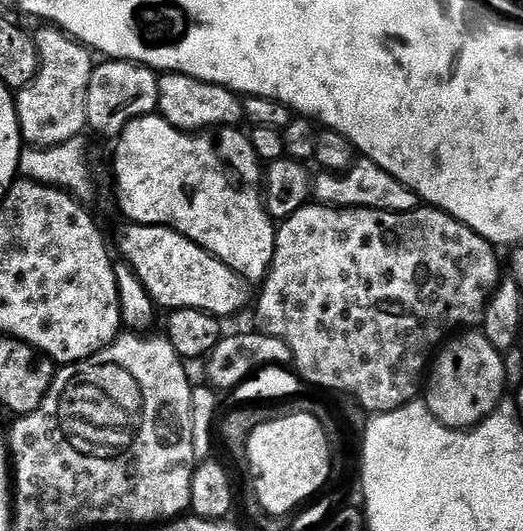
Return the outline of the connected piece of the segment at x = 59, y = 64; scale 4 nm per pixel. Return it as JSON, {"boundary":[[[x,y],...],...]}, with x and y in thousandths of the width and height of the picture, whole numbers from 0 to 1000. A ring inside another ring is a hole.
{"boundary":[[[80,51],[63,72],[73,90],[73,139],[52,168],[31,175],[42,264],[52,275],[75,281],[151,264],[168,243],[164,196],[184,128],[182,102],[109,51]]]}

